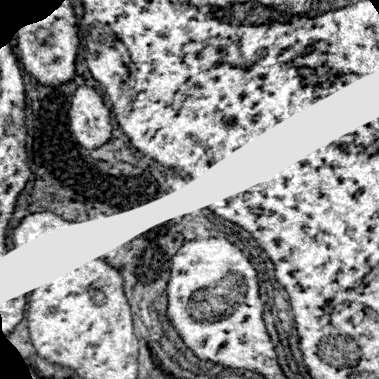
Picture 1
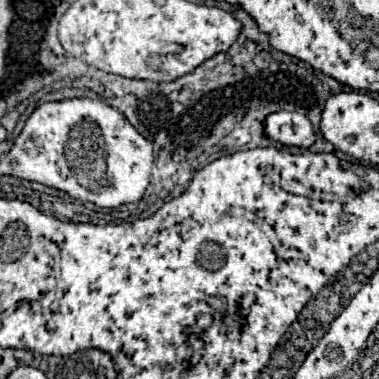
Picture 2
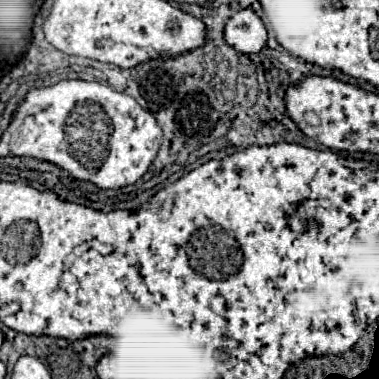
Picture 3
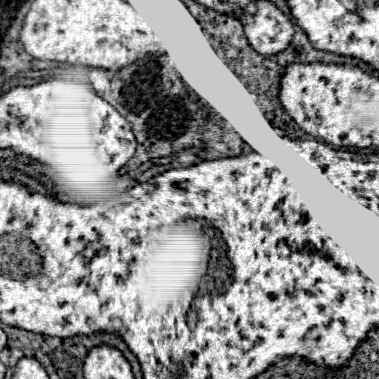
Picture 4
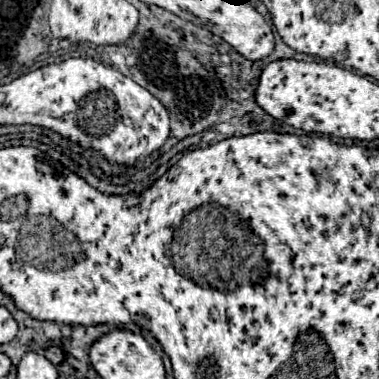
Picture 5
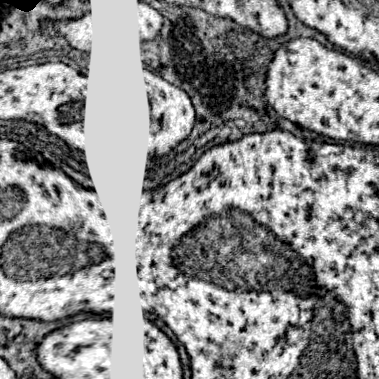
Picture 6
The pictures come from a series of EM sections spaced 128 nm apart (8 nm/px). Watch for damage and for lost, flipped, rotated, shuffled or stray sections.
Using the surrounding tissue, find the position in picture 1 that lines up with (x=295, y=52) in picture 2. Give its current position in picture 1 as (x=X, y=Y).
(x=18, y=154)

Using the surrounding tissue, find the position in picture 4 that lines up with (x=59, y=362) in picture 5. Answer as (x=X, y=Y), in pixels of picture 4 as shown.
(x=54, y=365)

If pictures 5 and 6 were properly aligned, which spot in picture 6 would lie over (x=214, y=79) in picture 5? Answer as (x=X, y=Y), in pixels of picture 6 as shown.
(x=234, y=71)

